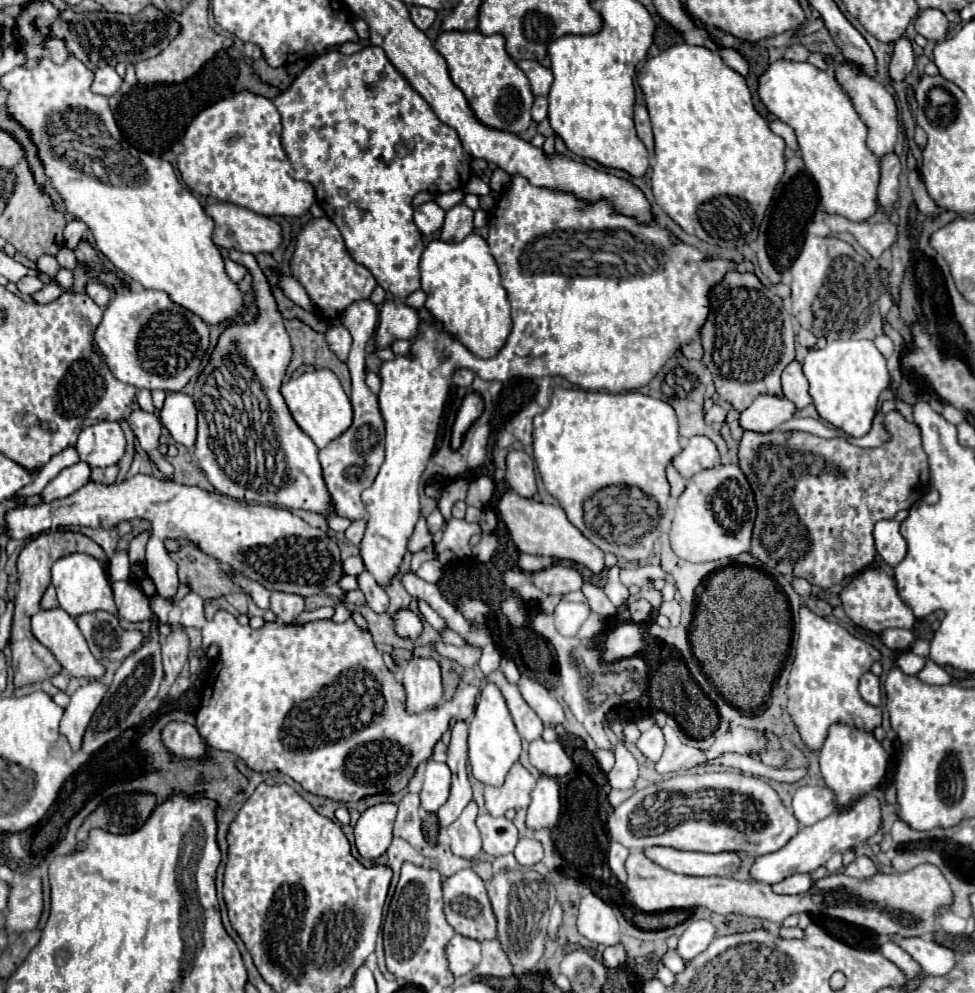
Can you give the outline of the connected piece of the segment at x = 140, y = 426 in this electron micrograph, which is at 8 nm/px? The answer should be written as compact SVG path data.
M138 409L138 411L130 411L128 421L132 425L134 435L140 439L142 449L148 451L148 455L154 463L158 463L160 473L170 477L174 473L174 467L158 451L158 437L160 437L160 431L162 431L160 419L154 413L146 413L146 411Z

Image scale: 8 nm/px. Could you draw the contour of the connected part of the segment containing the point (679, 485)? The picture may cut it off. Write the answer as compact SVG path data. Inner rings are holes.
M668 465L666 473L668 473L668 483L670 483L670 495L672 495L672 499L676 499L684 491L686 481L684 481L684 477L672 465Z

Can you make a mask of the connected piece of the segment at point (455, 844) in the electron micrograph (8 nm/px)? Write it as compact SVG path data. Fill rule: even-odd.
M476 801L468 803L468 807L462 811L462 815L446 827L446 833L450 837L450 847L452 853L458 857L468 857L476 859L478 853L482 851L482 841L480 841L480 831L476 827L476 817L478 817L478 805Z

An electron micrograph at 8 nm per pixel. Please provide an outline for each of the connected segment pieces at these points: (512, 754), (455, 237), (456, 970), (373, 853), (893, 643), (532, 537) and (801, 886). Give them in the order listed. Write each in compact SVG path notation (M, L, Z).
M488 681L482 687L482 693L480 693L480 699L476 705L476 713L468 725L468 761L472 765L474 777L478 781L482 781L484 785L500 787L504 783L508 769L518 761L520 751L522 751L522 741L514 727L512 715L506 707L504 695L500 693L496 683Z
M464 203L452 207L446 213L440 239L444 239L444 241L460 241L460 239L464 239L468 233L474 231L472 217L474 217L474 211L470 207L466 207Z
M456 933L448 941L444 953L448 959L448 969L454 977L466 975L480 963L480 943L474 939L468 939L460 933Z
M380 803L376 807L366 809L360 815L354 827L354 835L356 835L354 843L364 859L372 861L386 853L392 841L394 819L396 819L396 805L392 803Z
M884 629L878 639L892 651L900 651L900 649L910 649L916 641L914 633L908 629Z
M508 489L500 503L498 503L498 513L506 527L510 529L512 541L522 553L532 553L532 555L548 555L554 559L568 559L574 563L580 563L588 567L592 573L600 573L604 569L604 551L596 547L590 539L586 539L566 517L564 509L560 505L546 505L534 499L524 499L516 495L512 489Z
M792 875L780 883L776 883L772 887L774 893L780 893L780 895L798 895L798 893L804 893L810 889L810 877L808 875Z

